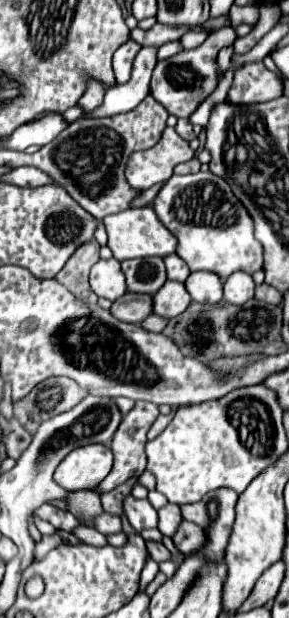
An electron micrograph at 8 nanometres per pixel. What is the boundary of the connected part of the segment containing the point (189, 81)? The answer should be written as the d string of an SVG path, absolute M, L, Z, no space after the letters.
M232 28L216 30L206 38L204 44L192 50L182 50L176 56L168 60L160 60L152 72L152 82L150 82L150 94L160 102L170 114L176 118L188 118L196 108L216 90L220 82L220 70L218 70L218 50L222 46L228 46L236 40L236 34Z

